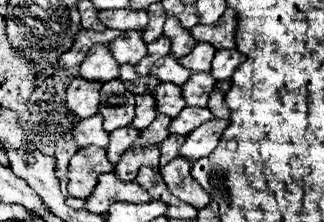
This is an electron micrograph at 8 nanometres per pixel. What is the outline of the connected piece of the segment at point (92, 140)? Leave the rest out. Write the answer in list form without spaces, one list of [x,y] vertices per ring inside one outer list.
[[[101,114],[97,116],[91,116],[91,118],[87,118],[87,120],[81,120],[75,128],[73,128],[73,138],[75,138],[75,142],[79,144],[79,148],[83,148],[83,146],[103,146],[103,148],[107,148],[107,144],[109,144],[109,134],[105,134],[105,130],[103,130],[103,126],[101,126]]]

